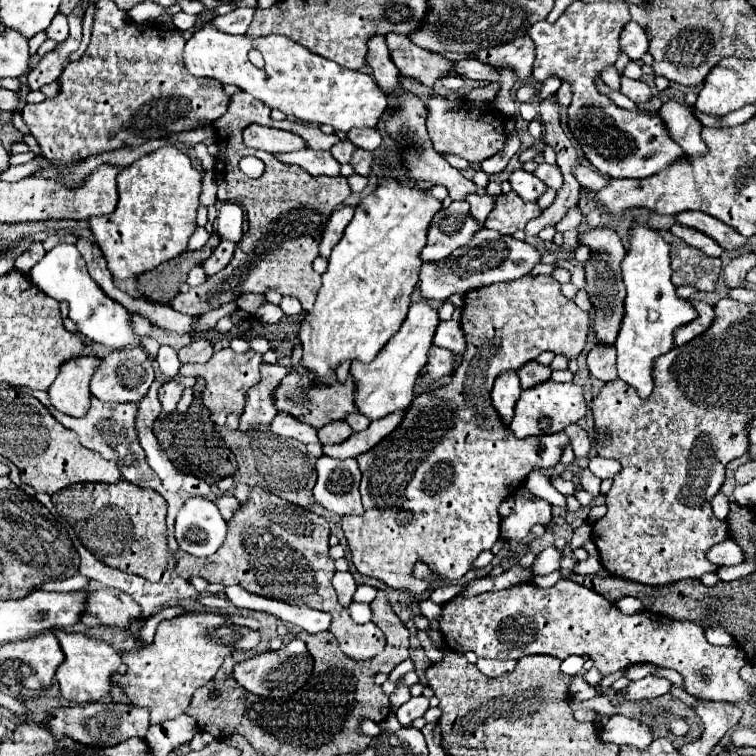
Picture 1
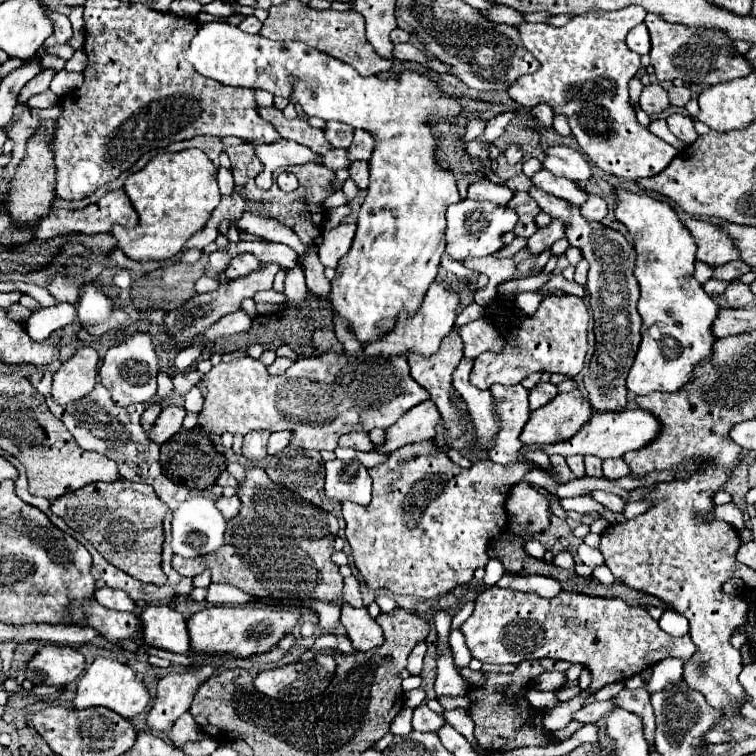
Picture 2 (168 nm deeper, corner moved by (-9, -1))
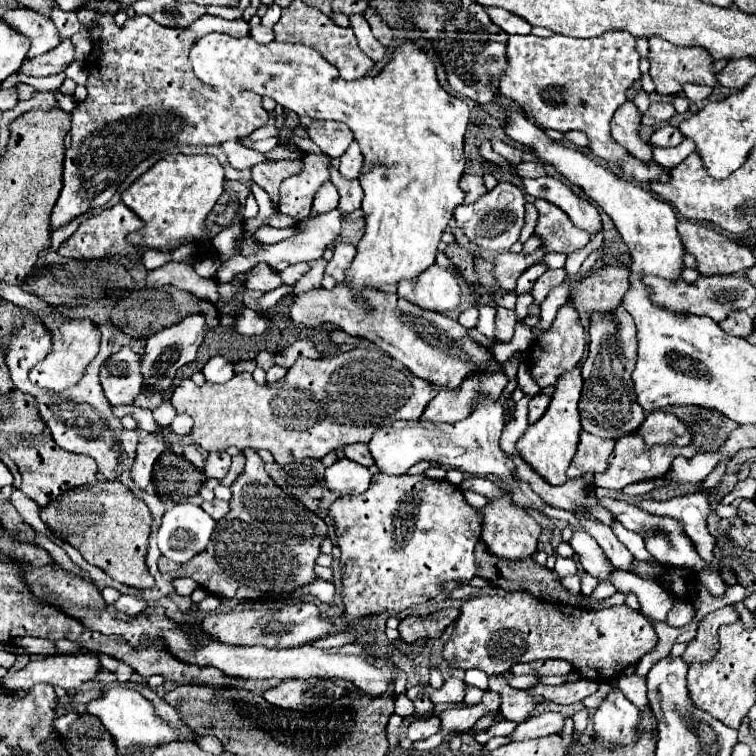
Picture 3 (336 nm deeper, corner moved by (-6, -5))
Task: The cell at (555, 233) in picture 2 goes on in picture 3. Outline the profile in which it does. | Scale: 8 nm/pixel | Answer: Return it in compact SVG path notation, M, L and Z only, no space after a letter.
M540 247L534 253L530 253L530 255L522 253L522 251L520 253L510 253L510 251L500 253L496 257L496 279L498 279L500 287L506 289L506 291L516 289L518 277L528 267L532 267L534 263L540 263L544 255L546 255L546 251L540 251Z

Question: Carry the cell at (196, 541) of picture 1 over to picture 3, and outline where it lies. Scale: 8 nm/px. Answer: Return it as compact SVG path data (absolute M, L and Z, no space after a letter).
M176 503L162 517L158 529L158 549L164 557L186 563L210 543L216 521L200 505Z

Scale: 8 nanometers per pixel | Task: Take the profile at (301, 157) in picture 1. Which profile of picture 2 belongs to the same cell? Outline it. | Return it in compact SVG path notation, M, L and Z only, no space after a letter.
M279 139L277 143L267 143L267 145L255 145L255 155L264 165L263 172L255 178L257 187L262 190L272 186L271 173L279 167L293 167L309 161L321 163L321 155L313 153L309 147L303 147L287 139Z

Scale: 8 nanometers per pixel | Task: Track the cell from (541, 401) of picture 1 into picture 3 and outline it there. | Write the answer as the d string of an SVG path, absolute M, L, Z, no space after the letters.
M574 367L570 373L564 373L556 383L552 403L548 411L542 415L542 419L536 421L534 425L528 425L528 431L516 443L520 457L526 463L530 463L552 485L562 485L568 479L566 469L572 461L572 455L576 453L576 443L580 441L580 433L582 433L580 411L578 411L580 389L582 389L580 367Z

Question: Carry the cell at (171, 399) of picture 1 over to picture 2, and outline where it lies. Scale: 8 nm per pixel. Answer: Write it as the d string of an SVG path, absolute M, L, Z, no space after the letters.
M167 407L161 411L161 415L157 417L153 429L147 431L147 439L155 445L163 445L165 441L169 441L175 433L179 433L183 417L185 417L185 409L183 407Z

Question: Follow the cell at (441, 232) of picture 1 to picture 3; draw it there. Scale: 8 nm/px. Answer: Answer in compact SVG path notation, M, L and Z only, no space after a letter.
M498 183L484 197L474 201L472 205L460 205L454 211L456 225L464 231L464 235L482 249L492 251L508 251L520 237L520 229L524 225L524 193L512 183Z

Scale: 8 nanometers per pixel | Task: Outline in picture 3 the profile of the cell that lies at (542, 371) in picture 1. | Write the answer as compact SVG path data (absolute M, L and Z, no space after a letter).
M544 393L536 395L536 397L530 401L530 405L528 405L528 409L530 409L530 423L536 423L536 421L546 413L550 401L552 401L552 397L550 397L550 395L544 395Z

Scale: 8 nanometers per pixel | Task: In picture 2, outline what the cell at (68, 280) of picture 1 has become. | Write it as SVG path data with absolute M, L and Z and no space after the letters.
M81 285L81 301L77 307L81 323L103 323L111 315L111 301L95 285Z

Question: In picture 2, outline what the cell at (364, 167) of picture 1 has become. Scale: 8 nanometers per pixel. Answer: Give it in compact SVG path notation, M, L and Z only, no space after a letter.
M363 161L363 163L351 163L349 175L351 175L353 183L359 189L367 189L367 185L369 185L369 163L367 161Z

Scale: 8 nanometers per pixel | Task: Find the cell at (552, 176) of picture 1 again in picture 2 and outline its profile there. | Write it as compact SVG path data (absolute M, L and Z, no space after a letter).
M537 171L533 177L531 177L531 183L543 191L547 191L549 195L553 197L559 197L559 199L565 199L577 207L581 207L585 201L587 201L587 191L579 189L573 181L565 179L565 177L555 177L551 175L549 171Z

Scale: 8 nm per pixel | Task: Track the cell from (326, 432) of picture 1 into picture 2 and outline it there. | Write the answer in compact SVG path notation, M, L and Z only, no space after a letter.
M351 433L351 435L341 435L339 447L351 447L357 451L371 451L375 445L371 443L367 433Z

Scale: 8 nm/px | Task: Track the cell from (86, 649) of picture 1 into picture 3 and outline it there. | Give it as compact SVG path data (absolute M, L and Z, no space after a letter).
M116 685L112 689L100 689L100 697L92 699L86 709L96 715L104 727L112 733L114 743L118 749L134 749L134 747L150 747L150 745L164 745L170 741L178 741L176 733L156 715L154 705L142 697L138 691L128 689L124 685Z

